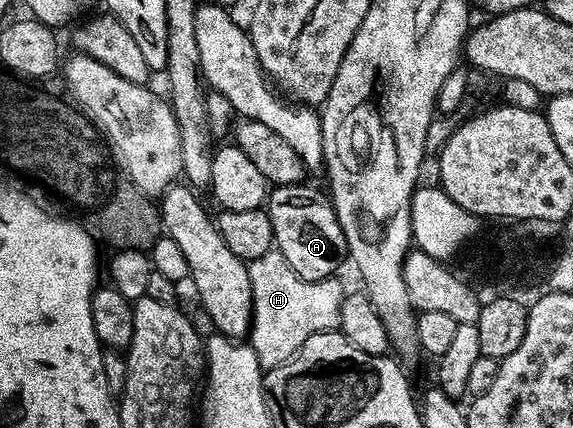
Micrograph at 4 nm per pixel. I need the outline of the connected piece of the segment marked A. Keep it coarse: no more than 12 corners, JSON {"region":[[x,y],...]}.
{"region":[[308,185],[266,199],[275,249],[302,280],[348,258],[331,197]]}

